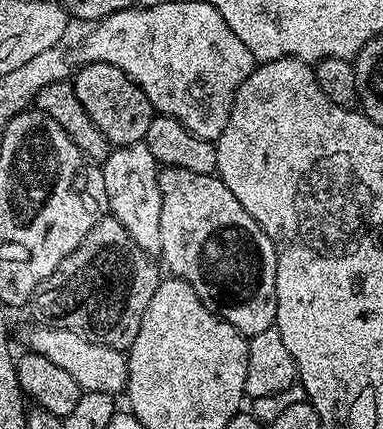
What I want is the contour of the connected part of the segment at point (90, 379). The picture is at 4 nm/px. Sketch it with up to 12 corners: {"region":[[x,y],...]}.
{"region":[[36,325],[26,347],[64,368],[82,392],[117,396],[122,351],[67,328]]}

